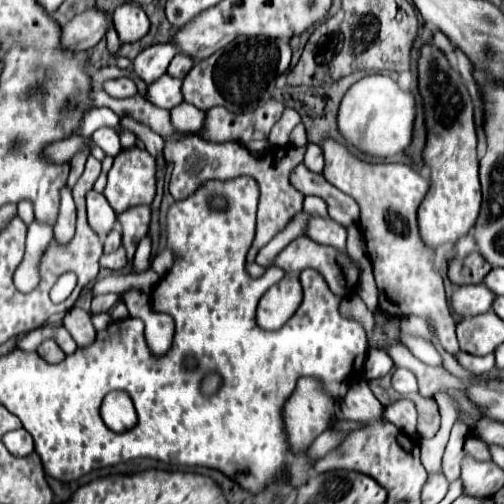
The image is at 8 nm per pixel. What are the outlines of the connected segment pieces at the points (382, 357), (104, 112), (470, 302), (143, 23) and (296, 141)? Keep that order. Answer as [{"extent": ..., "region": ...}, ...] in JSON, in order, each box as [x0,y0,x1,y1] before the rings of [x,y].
[{"extent":[363,349,393,379],"region":[[[371,349],[371,351],[367,351],[365,363],[363,363],[363,375],[365,375],[365,379],[379,379],[379,377],[387,375],[391,367],[393,367],[393,361],[385,351]]]},{"extent":[77,107,119,137],"region":[[[95,107],[91,113],[85,115],[77,135],[83,135],[83,137],[89,137],[93,135],[93,131],[97,131],[99,127],[119,127],[119,117],[107,109],[107,107]]]},{"extent":[451,283,495,317],"region":[[[483,283],[461,285],[451,295],[451,307],[461,317],[473,317],[473,315],[491,311],[493,299],[495,299],[495,295],[491,295],[491,291],[487,291],[487,287],[483,287]]]},{"extent":[113,3,149,43],"region":[[[123,3],[113,11],[113,27],[121,43],[133,43],[149,33],[149,19],[135,3]]]},{"extent":[289,123,307,147],"region":[[[299,123],[299,125],[297,125],[293,131],[291,131],[289,143],[291,143],[293,147],[303,147],[303,145],[307,145],[307,133],[305,133],[303,123]]]}]

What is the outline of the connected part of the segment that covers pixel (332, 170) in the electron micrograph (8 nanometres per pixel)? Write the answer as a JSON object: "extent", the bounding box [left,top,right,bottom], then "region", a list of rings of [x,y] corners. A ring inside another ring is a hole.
{"extent":[321,139,459,353],"region":[[[325,139],[321,147],[325,153],[323,177],[343,193],[353,197],[361,209],[359,227],[365,237],[369,257],[375,265],[375,281],[379,289],[377,309],[387,317],[417,315],[427,319],[433,325],[441,345],[449,353],[459,351],[455,321],[447,305],[443,279],[433,267],[435,249],[423,243],[417,227],[417,209],[425,193],[429,191],[429,181],[403,163],[365,163],[353,157],[335,139]]]}

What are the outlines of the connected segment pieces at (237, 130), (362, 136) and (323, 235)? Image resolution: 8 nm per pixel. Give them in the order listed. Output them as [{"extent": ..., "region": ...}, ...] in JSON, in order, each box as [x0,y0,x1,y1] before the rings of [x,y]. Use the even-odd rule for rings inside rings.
[{"extent":[197,101,283,143],"region":[[[269,101],[257,107],[253,113],[235,115],[225,107],[213,107],[205,113],[203,129],[197,133],[203,141],[223,143],[223,141],[251,141],[267,139],[271,127],[283,113],[283,103]]]},{"extent":[337,75,415,157],"region":[[[367,75],[343,95],[337,111],[337,129],[339,133],[361,153],[373,157],[391,157],[401,153],[411,143],[415,119],[413,95],[401,91],[399,85],[387,75]]]},{"extent":[305,217,347,249],"region":[[[311,217],[305,235],[321,245],[331,245],[337,249],[345,249],[345,241],[347,241],[345,227],[335,223],[333,219],[323,219],[323,217]]]}]

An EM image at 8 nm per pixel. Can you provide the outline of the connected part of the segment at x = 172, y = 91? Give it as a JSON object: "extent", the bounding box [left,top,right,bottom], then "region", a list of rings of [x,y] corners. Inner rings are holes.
{"extent":[145,75,183,109],"region":[[[163,75],[161,79],[153,81],[151,85],[147,85],[147,93],[145,99],[161,109],[173,109],[183,101],[181,95],[181,79]]]}

